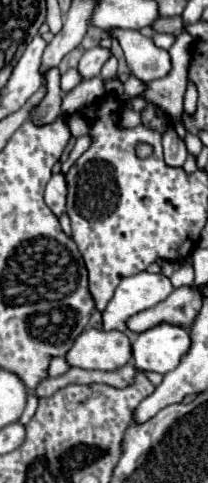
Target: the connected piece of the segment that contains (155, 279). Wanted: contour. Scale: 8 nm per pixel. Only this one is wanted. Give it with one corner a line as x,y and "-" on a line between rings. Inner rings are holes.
138,273
124,277
116,287
116,293
102,312
102,328
106,331
127,332
126,319
134,313
146,311
164,301
174,291
170,277
162,273

